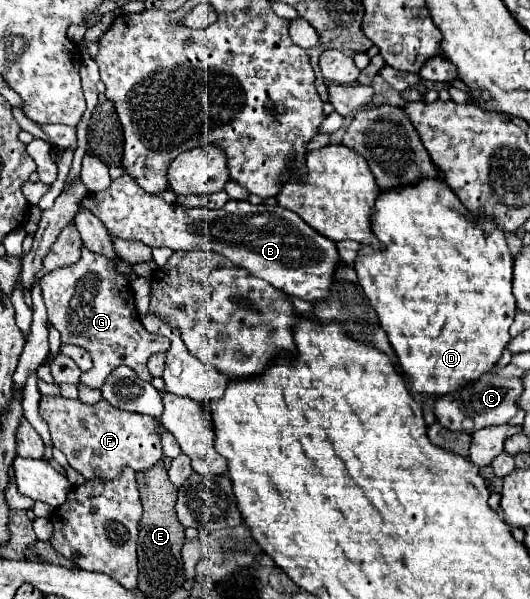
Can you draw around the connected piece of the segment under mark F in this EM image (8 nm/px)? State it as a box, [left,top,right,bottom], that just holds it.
[40,396,164,480]

